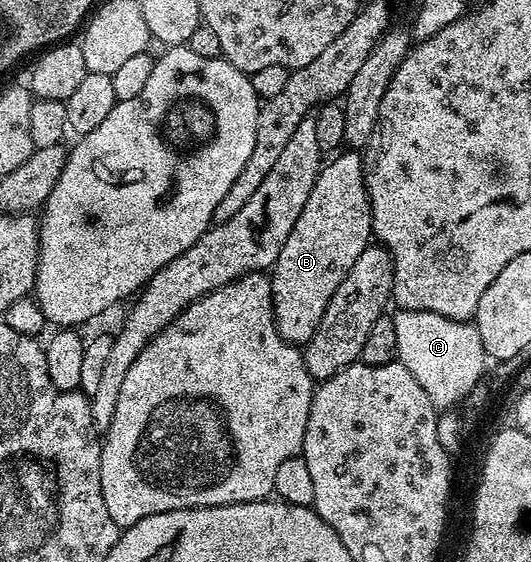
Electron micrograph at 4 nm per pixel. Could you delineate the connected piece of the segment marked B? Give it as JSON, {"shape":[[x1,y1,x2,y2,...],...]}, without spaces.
{"shape":[[345,149,330,159,319,171,307,203,271,268,277,328,294,345,307,344,319,329,335,289,373,239,373,210,365,188,362,156,356,150]]}

